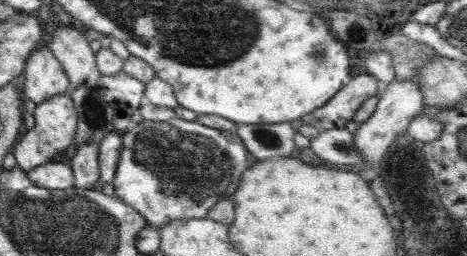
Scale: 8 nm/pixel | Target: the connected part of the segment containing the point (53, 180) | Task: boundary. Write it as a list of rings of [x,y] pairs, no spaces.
[[[51,161],[29,170],[26,174],[34,185],[46,189],[65,190],[74,186],[74,172],[69,164]]]

